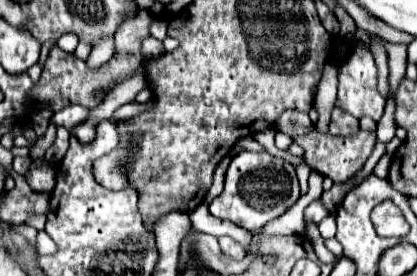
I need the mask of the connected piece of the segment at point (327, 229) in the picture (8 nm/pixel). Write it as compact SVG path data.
M328 215L318 227L320 227L320 235L322 235L324 239L334 237L334 235L336 235L336 217L334 217L334 215Z

